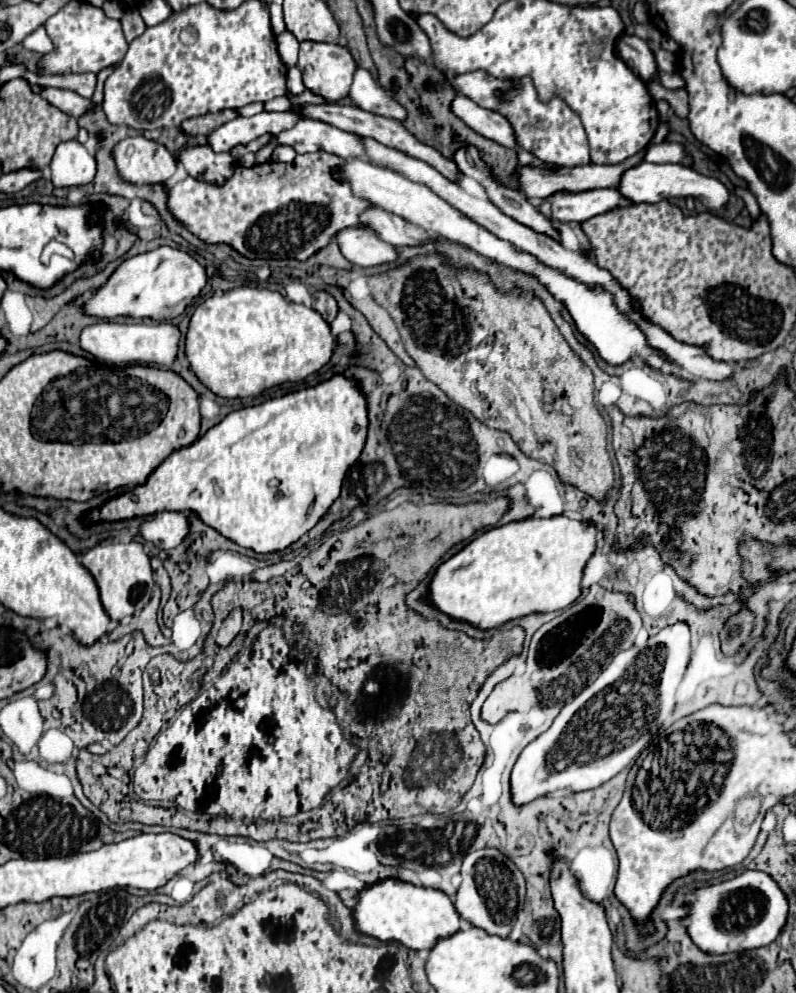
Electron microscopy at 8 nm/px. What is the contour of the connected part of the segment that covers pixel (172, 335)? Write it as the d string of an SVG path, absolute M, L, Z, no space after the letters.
M97 322L87 328L83 328L79 344L85 352L93 354L95 358L101 358L109 364L121 366L121 364L145 364L145 366L171 366L177 356L177 344L179 344L181 332L173 324L115 324L115 322Z

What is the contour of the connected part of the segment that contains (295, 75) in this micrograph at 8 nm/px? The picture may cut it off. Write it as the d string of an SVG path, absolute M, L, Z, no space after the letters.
M295 66L289 68L289 72L287 72L287 90L289 90L293 96L305 92L305 86L303 86L303 80L301 80L301 72L299 72Z

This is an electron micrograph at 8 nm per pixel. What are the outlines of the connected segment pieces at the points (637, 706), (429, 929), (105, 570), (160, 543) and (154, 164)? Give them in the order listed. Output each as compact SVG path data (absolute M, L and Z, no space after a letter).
M677 622L651 636L643 650L633 646L619 652L593 684L561 708L551 728L521 752L511 774L513 802L527 804L565 788L585 792L617 776L673 714L675 692L689 664L689 644L689 626Z
M385 878L365 886L351 906L355 930L381 942L397 940L411 950L431 950L439 938L447 938L461 928L461 918L449 896L435 888L421 888L399 878Z
M135 540L123 544L99 544L93 546L83 558L83 566L93 574L99 592L101 592L101 602L109 614L111 620L119 622L123 616L131 616L137 610L141 610L151 594L153 594L153 570L149 566L149 556L143 552L143 546Z
M159 512L155 518L141 522L139 534L141 538L153 542L161 550L171 550L179 546L179 542L187 536L189 522L181 512Z
M145 136L121 140L113 148L117 174L131 184L161 184L175 174L177 160L169 150Z

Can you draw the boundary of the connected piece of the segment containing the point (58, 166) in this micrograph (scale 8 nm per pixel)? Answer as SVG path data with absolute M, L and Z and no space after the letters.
M77 140L61 142L51 160L53 184L59 188L83 186L95 178L95 158Z

